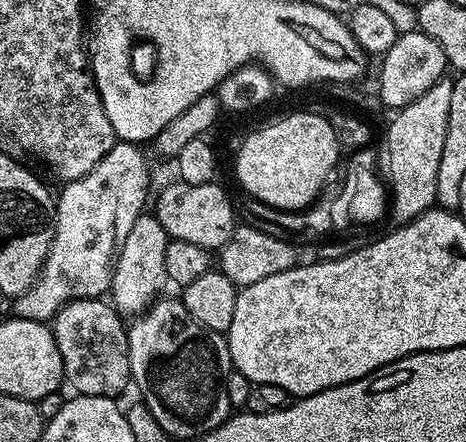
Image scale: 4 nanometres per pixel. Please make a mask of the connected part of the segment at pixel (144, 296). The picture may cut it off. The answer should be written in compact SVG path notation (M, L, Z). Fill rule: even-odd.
M145 212L138 220L134 220L134 228L130 228L130 233L121 244L116 256L116 265L112 271L112 288L110 291L110 301L122 316L139 316L161 297L163 286L169 285L166 276L166 244L170 241L166 228L157 220L155 213Z

